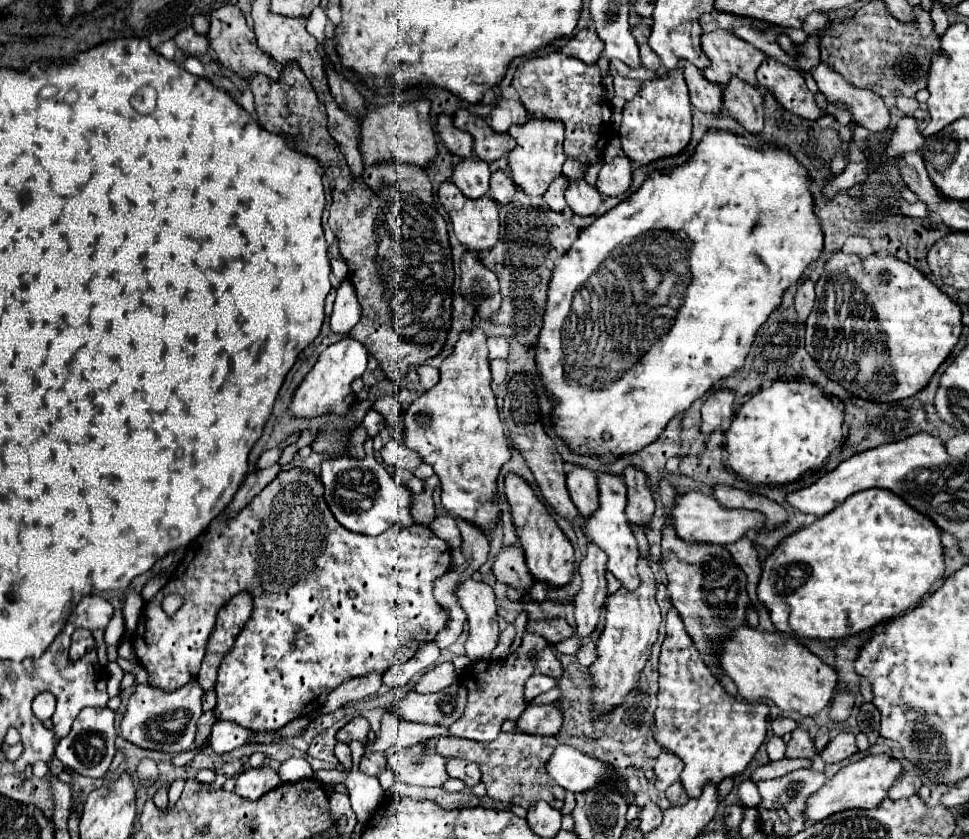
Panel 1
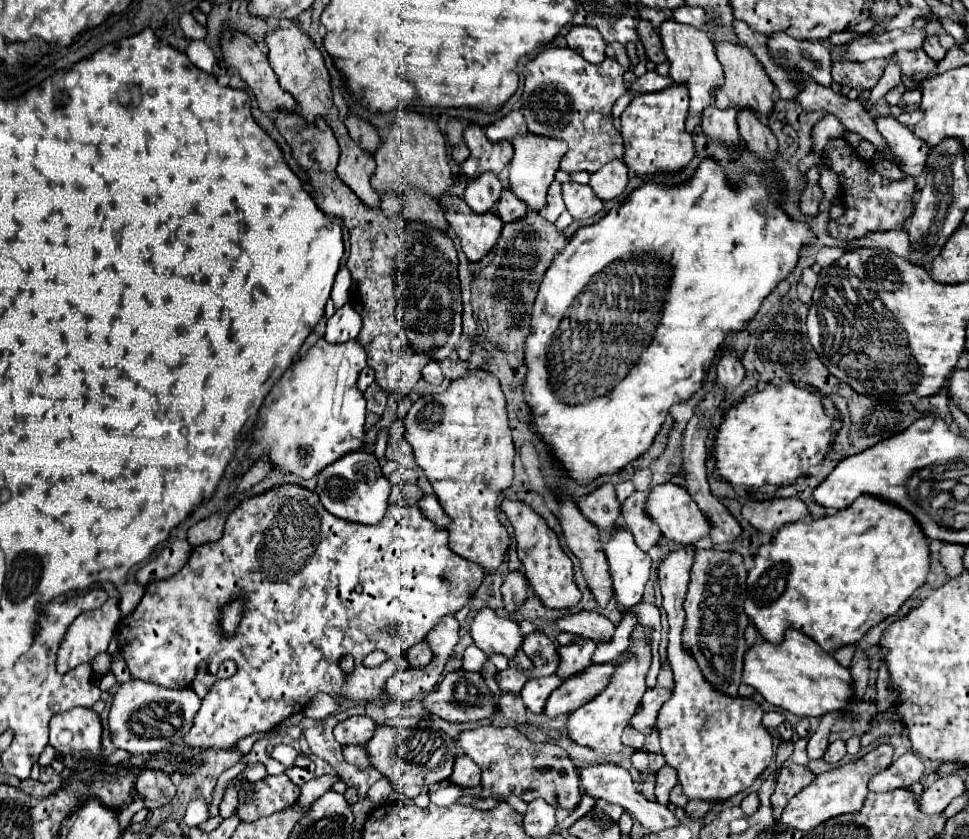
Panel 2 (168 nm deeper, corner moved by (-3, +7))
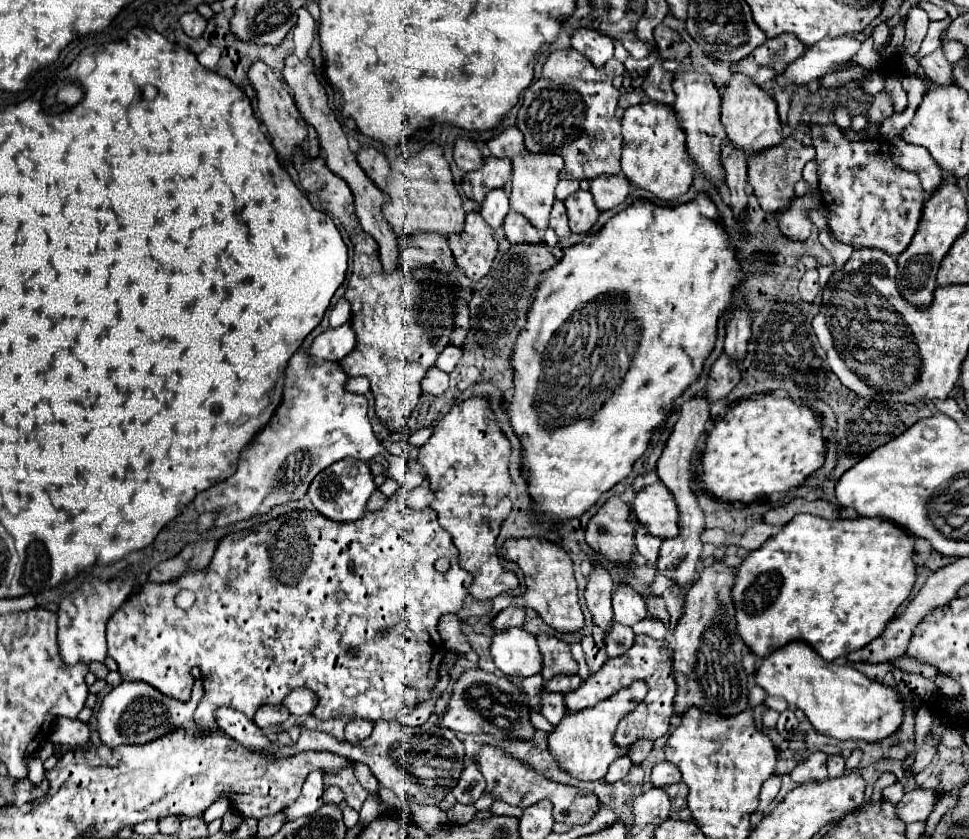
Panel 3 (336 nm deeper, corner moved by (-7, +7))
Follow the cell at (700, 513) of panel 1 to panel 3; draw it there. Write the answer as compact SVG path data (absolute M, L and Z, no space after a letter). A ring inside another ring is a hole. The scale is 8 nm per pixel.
M661 482L643 486L631 502L631 512L635 514L637 522L643 524L653 536L677 536L677 506Z

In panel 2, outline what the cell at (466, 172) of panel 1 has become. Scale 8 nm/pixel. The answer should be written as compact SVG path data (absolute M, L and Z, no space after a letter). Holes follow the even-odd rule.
M481 174L481 178L473 178L473 182L467 182L463 198L475 212L487 212L495 208L501 188L503 186L497 174Z

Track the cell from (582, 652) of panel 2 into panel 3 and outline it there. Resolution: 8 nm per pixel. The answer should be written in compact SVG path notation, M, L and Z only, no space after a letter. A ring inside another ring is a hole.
M575 674L575 676L555 676L551 678L549 682L545 682L545 690L551 690L551 692L559 692L559 694L567 694L567 692L573 692L581 686L581 678Z

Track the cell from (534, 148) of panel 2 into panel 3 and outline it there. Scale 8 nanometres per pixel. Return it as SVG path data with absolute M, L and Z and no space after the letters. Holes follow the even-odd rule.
M521 154L513 158L513 182L509 204L511 210L525 216L535 228L547 230L549 226L549 212L555 202L555 186L559 182L559 170L563 168L563 160L557 154Z

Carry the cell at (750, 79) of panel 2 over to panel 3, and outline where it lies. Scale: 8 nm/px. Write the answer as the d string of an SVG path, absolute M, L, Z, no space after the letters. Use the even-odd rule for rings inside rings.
M743 74L733 76L731 82L727 84L727 88L721 88L721 96L723 96L721 122L725 126L727 140L735 148L745 152L747 156L753 156L757 152L765 152L771 146L777 146L783 142L783 126L777 116L775 100L767 92L763 92L761 88L751 84L747 80L747 76L743 76Z

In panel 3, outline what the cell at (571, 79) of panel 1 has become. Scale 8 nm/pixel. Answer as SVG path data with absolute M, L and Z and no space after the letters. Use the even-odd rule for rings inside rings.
M573 48L555 50L549 54L547 62L543 64L541 78L531 84L523 94L523 106L517 112L517 128L525 136L525 148L535 154L559 154L563 158L561 180L593 180L601 174L615 176L621 172L619 158L621 158L621 124L615 118L619 90L613 86L613 78L625 72L623 64L617 58L611 58L605 66L595 68L583 54Z

